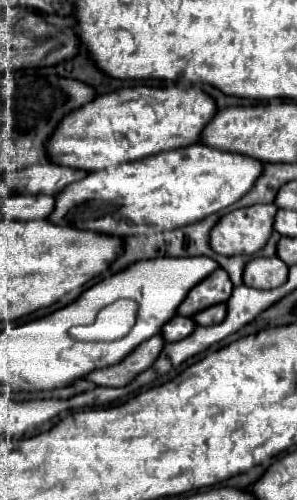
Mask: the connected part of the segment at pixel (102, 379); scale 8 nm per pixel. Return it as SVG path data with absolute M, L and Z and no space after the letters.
M153 335L151 339L137 345L121 363L91 371L89 375L85 375L85 379L95 385L103 385L103 387L123 387L131 383L141 371L153 365L153 359L157 359L163 345L165 341L161 339L161 335Z

